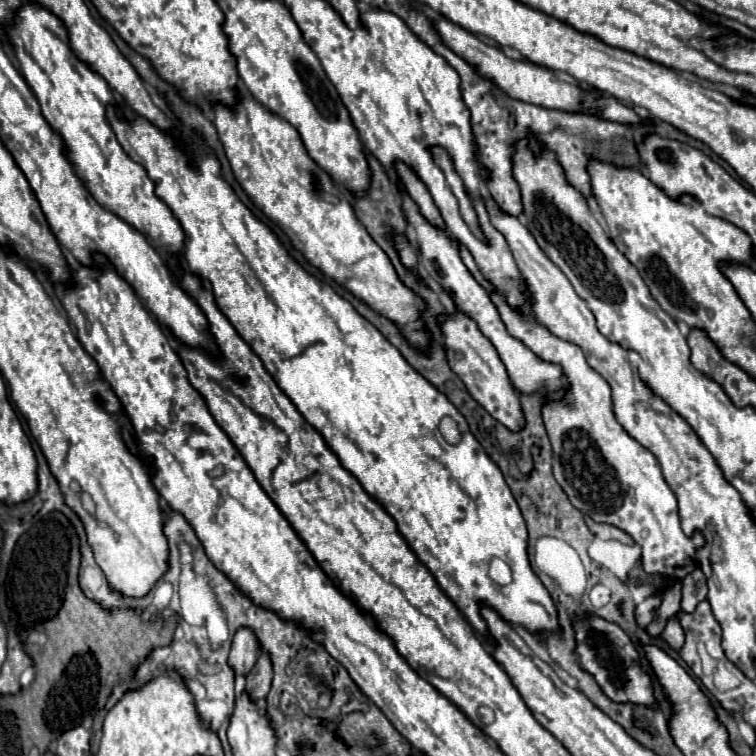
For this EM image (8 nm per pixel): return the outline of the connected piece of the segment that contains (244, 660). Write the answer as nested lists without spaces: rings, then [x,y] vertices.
[[[249,627],[237,629],[237,633],[233,635],[233,645],[229,653],[229,665],[233,667],[233,671],[239,675],[247,675],[255,665],[259,653],[261,653],[261,645],[253,629]]]

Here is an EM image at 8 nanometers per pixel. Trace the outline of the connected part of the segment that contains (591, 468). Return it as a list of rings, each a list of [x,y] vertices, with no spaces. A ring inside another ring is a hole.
[[[459,245],[459,255],[477,283],[489,293],[507,331],[523,341],[539,359],[557,363],[563,369],[563,379],[569,383],[567,393],[559,401],[545,399],[541,415],[553,445],[553,475],[567,493],[571,505],[597,523],[609,523],[629,533],[643,549],[641,565],[647,575],[685,579],[693,567],[697,567],[697,549],[705,545],[705,537],[701,531],[691,537],[683,533],[677,499],[663,479],[659,461],[615,419],[609,383],[589,367],[579,345],[555,337],[533,317],[513,309],[493,283],[485,279],[465,245]]]

